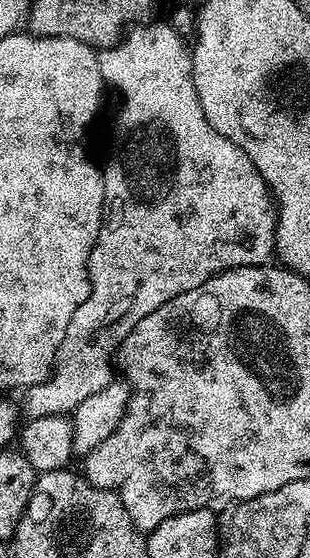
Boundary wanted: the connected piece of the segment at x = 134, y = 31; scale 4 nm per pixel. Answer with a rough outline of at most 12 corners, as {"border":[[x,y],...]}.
{"border":[[168,22],[98,54],[121,94],[89,296],[45,380],[72,413],[179,293],[263,267],[277,208]]}

